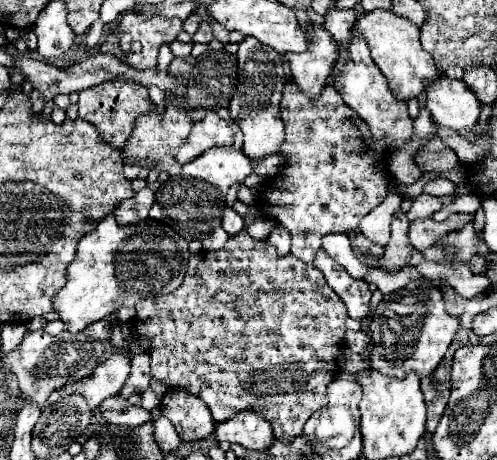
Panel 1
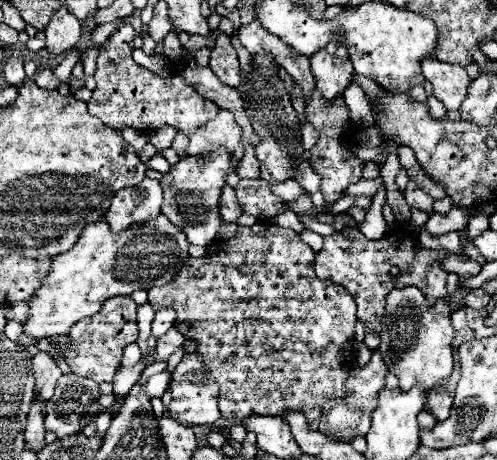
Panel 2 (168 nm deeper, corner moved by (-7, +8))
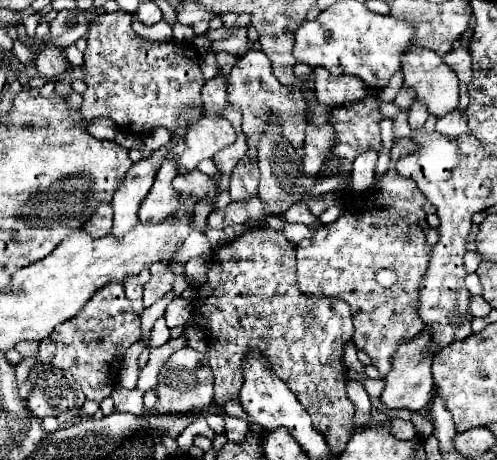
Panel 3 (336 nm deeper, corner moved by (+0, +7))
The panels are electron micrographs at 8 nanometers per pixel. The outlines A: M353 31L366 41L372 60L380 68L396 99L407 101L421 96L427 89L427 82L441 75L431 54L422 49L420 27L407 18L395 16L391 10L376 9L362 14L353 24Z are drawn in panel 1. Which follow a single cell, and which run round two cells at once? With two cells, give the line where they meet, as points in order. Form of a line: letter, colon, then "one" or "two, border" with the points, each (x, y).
A: one

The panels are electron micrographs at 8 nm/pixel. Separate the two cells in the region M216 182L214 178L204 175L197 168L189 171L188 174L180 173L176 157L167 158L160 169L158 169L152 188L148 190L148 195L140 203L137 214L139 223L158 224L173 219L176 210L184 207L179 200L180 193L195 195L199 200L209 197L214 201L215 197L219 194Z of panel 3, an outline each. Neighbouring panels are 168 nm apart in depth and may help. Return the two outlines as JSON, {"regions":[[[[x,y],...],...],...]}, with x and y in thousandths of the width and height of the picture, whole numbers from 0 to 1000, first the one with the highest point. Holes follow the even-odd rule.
{"regions":[[[[340,341],[328,352],[306,409],[278,452],[280,485],[318,487],[344,478],[354,457],[370,450],[360,435],[360,420],[346,409],[346,393],[360,376],[354,341]]],[[[390,365],[378,378],[356,378],[356,387],[346,393],[346,409],[360,422],[392,424],[400,435],[421,428],[431,437],[441,422],[435,396],[431,387],[410,380],[402,370]]]]}

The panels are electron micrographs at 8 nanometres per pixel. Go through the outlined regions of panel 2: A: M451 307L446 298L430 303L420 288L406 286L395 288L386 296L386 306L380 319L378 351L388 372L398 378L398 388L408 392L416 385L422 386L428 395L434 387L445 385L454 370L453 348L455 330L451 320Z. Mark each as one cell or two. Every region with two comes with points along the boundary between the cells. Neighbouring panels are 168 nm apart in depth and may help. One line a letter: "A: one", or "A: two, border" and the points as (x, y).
A: one

